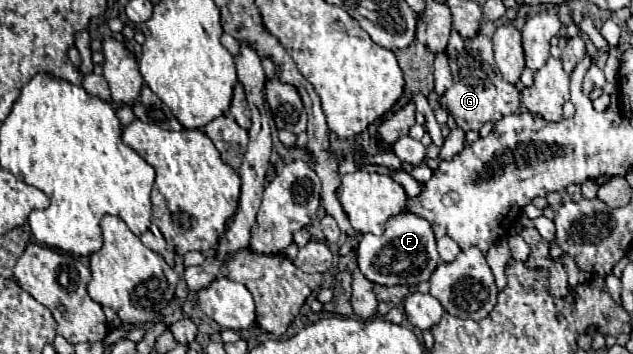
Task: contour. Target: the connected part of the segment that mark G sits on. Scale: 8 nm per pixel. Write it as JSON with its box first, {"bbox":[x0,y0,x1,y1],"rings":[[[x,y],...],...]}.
{"bbox":[441,31,519,133],"rings":[[[451,31],[447,55],[453,71],[453,87],[441,95],[441,105],[453,115],[459,129],[465,133],[479,131],[483,123],[497,121],[503,115],[519,111],[519,91],[515,85],[503,81],[493,59],[493,45],[489,37],[477,35],[473,39],[463,39],[457,31]]]}

